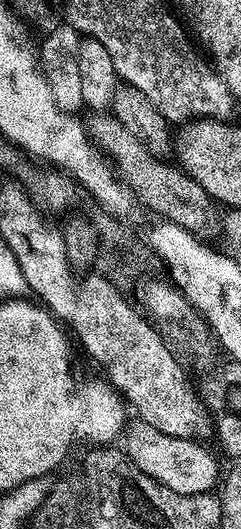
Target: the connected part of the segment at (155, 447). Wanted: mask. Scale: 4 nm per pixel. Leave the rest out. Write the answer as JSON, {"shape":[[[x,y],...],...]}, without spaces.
{"shape":[[[139,419],[133,422],[133,425],[128,425],[126,429],[126,452],[129,459],[138,467],[138,471],[162,483],[162,487],[170,487],[170,491],[178,491],[182,495],[212,493],[217,488],[222,469],[216,466],[215,452],[212,454],[206,446],[199,445],[199,440],[191,437],[164,435],[162,431],[158,431],[158,427],[150,427],[150,423]]]}

